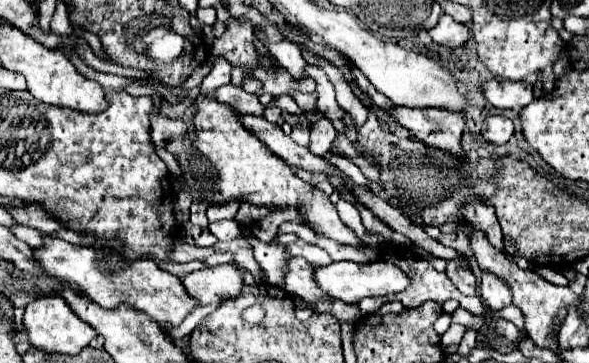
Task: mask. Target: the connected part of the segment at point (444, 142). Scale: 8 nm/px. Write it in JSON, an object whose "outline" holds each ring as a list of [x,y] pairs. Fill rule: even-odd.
{"outline":[[[352,67],[352,77],[354,77],[356,83],[362,87],[362,91],[368,93],[368,97],[372,99],[374,105],[378,105],[378,107],[382,107],[386,113],[394,115],[396,121],[398,121],[402,127],[410,129],[416,139],[424,141],[424,143],[430,145],[430,147],[438,147],[438,149],[442,149],[442,151],[448,151],[448,153],[452,153],[452,155],[466,157],[466,153],[460,149],[460,135],[462,135],[462,131],[464,131],[464,127],[466,127],[466,119],[464,119],[462,113],[450,113],[450,111],[438,111],[438,109],[408,109],[408,107],[398,107],[398,105],[390,103],[390,99],[386,99],[382,93],[374,91],[374,87],[370,87],[370,81],[368,81],[356,67]]]}

